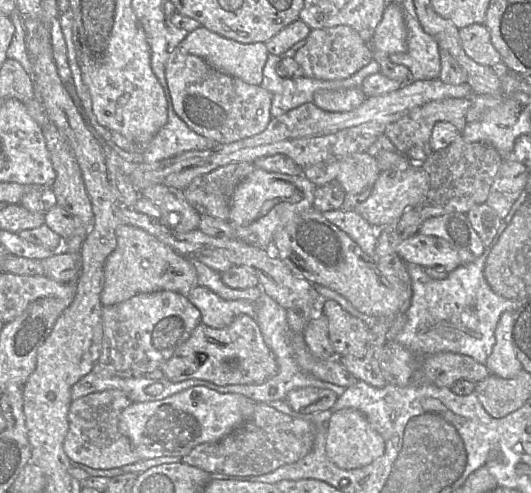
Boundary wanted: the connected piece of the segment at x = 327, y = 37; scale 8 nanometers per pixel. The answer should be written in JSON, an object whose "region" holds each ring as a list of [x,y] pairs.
{"region":[[[339,25],[330,28],[312,29],[303,46],[293,59],[303,70],[304,76],[319,80],[341,80],[355,74],[372,60],[372,48],[351,27]]]}

